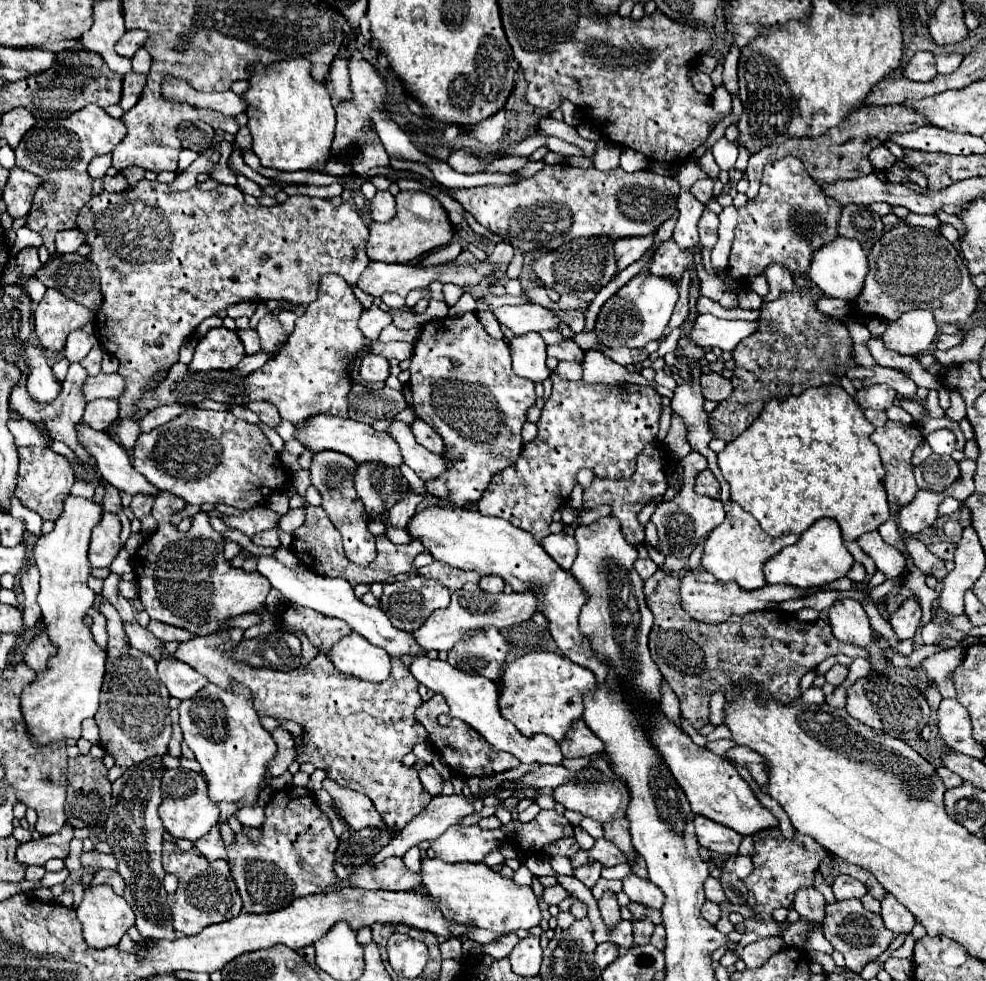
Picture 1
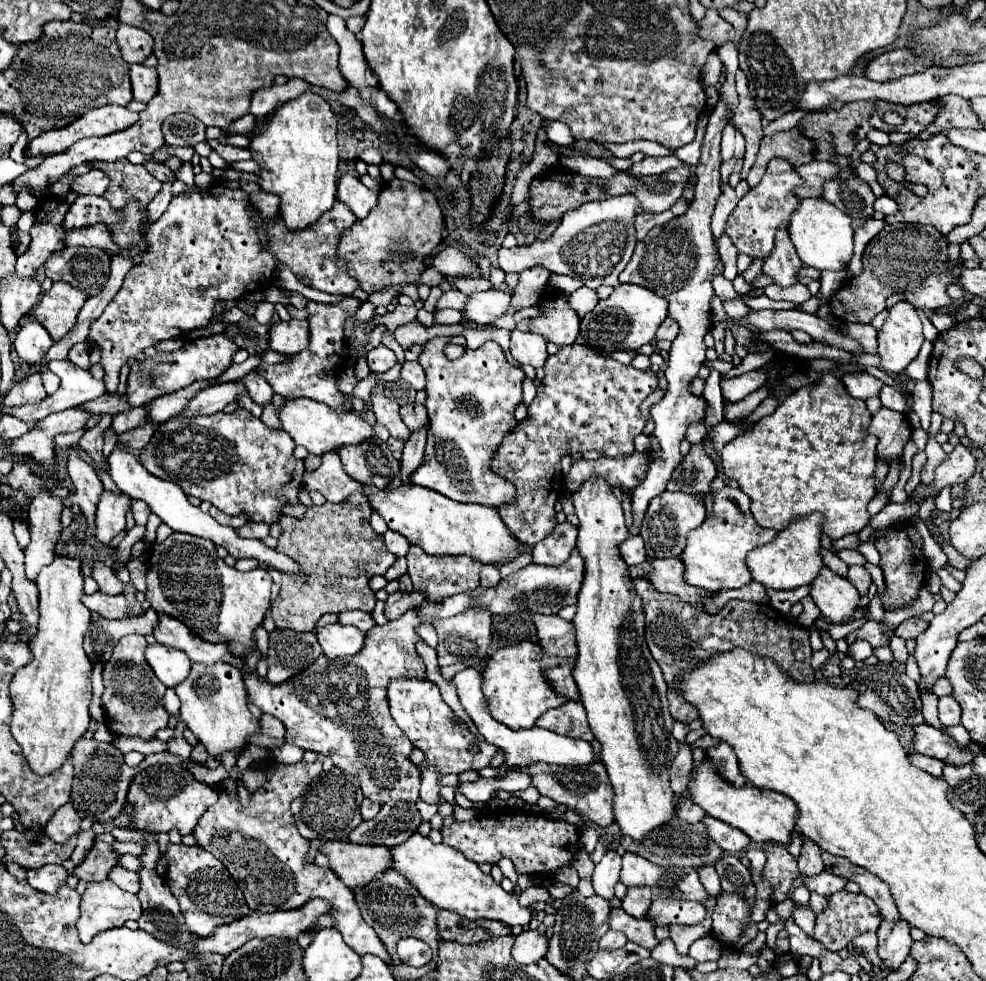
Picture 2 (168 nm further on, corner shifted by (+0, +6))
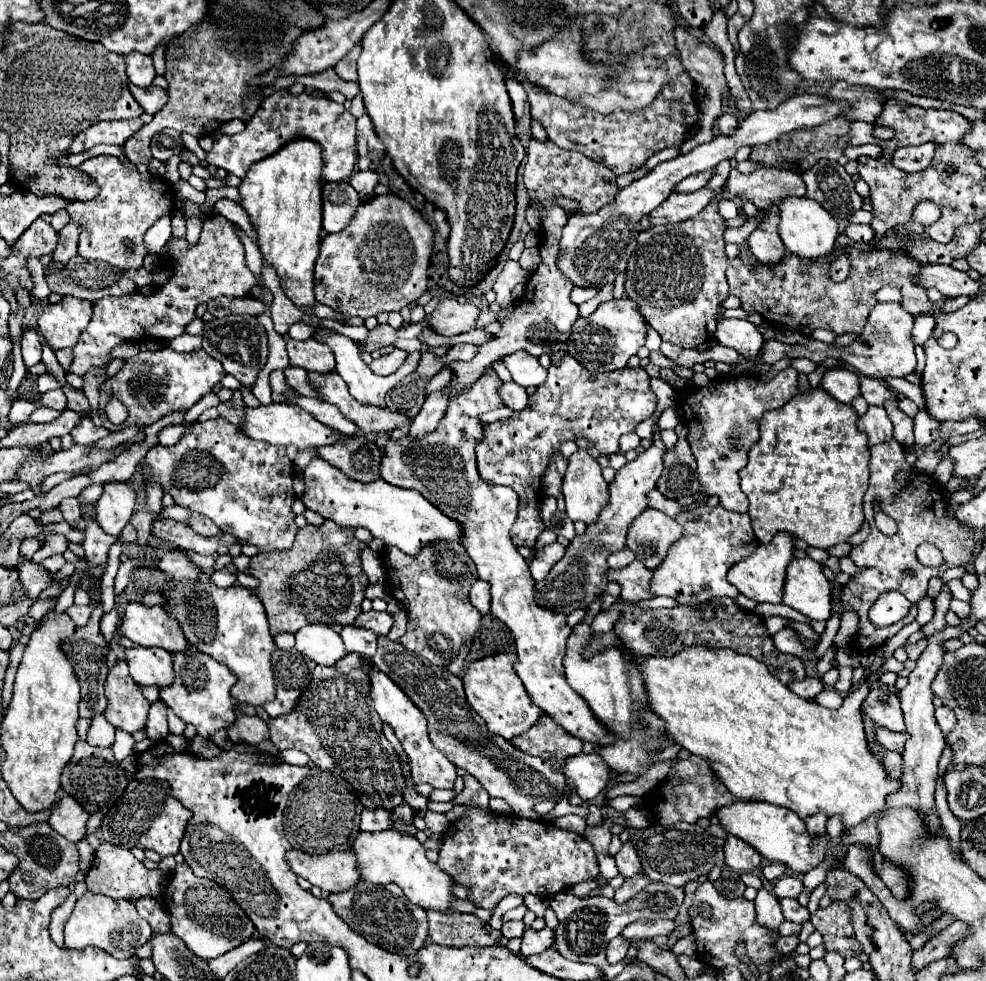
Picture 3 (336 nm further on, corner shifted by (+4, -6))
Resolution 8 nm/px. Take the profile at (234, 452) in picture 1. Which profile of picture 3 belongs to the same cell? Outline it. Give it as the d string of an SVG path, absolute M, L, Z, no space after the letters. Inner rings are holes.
M224 418L194 422L192 428L174 446L154 446L142 460L144 476L158 480L178 506L190 508L212 518L222 532L232 534L240 544L258 546L262 552L288 550L294 544L298 532L294 524L292 502L296 500L292 488L292 462L286 456L284 446L272 446L268 442L248 440L234 424Z

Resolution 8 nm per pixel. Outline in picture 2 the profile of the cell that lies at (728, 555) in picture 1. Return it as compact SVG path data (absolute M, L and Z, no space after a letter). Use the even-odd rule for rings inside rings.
M724 486L714 494L714 514L704 520L704 524L688 534L688 544L682 552L682 562L686 566L688 584L706 590L732 590L742 588L752 582L752 574L746 566L746 556L760 544L768 544L778 536L778 530L760 528L750 512L750 500L740 488Z

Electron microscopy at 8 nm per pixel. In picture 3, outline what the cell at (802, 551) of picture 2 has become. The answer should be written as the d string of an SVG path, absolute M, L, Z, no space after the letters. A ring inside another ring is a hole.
M778 532L770 544L760 544L748 558L740 560L728 570L728 582L738 588L740 594L748 596L754 602L782 602L782 586L784 586L784 572L788 562L794 558L794 544L792 534Z

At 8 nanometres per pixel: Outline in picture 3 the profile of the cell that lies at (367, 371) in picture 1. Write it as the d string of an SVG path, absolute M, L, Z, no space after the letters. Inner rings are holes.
M396 348L396 350L392 350L392 352L380 356L378 360L374 360L374 362L370 364L370 368L372 368L372 372L376 372L376 374L380 374L380 376L388 376L388 374L394 374L394 372L404 364L406 356L408 356L408 352Z

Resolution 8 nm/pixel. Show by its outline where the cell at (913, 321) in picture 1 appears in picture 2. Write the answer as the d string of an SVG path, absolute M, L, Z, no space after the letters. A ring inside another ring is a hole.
M898 302L890 308L888 320L878 332L880 368L900 374L918 356L922 342L924 334L918 310L908 302Z

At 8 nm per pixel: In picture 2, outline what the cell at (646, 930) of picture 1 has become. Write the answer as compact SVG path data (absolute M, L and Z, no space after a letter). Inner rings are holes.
M628 888L628 894L622 900L622 910L634 916L636 920L642 920L648 914L650 904L652 904L650 888Z

